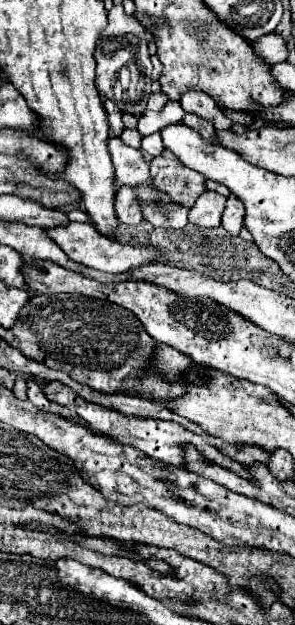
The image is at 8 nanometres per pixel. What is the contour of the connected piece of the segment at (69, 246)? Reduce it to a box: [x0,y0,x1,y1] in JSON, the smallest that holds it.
[45,222,159,274]

